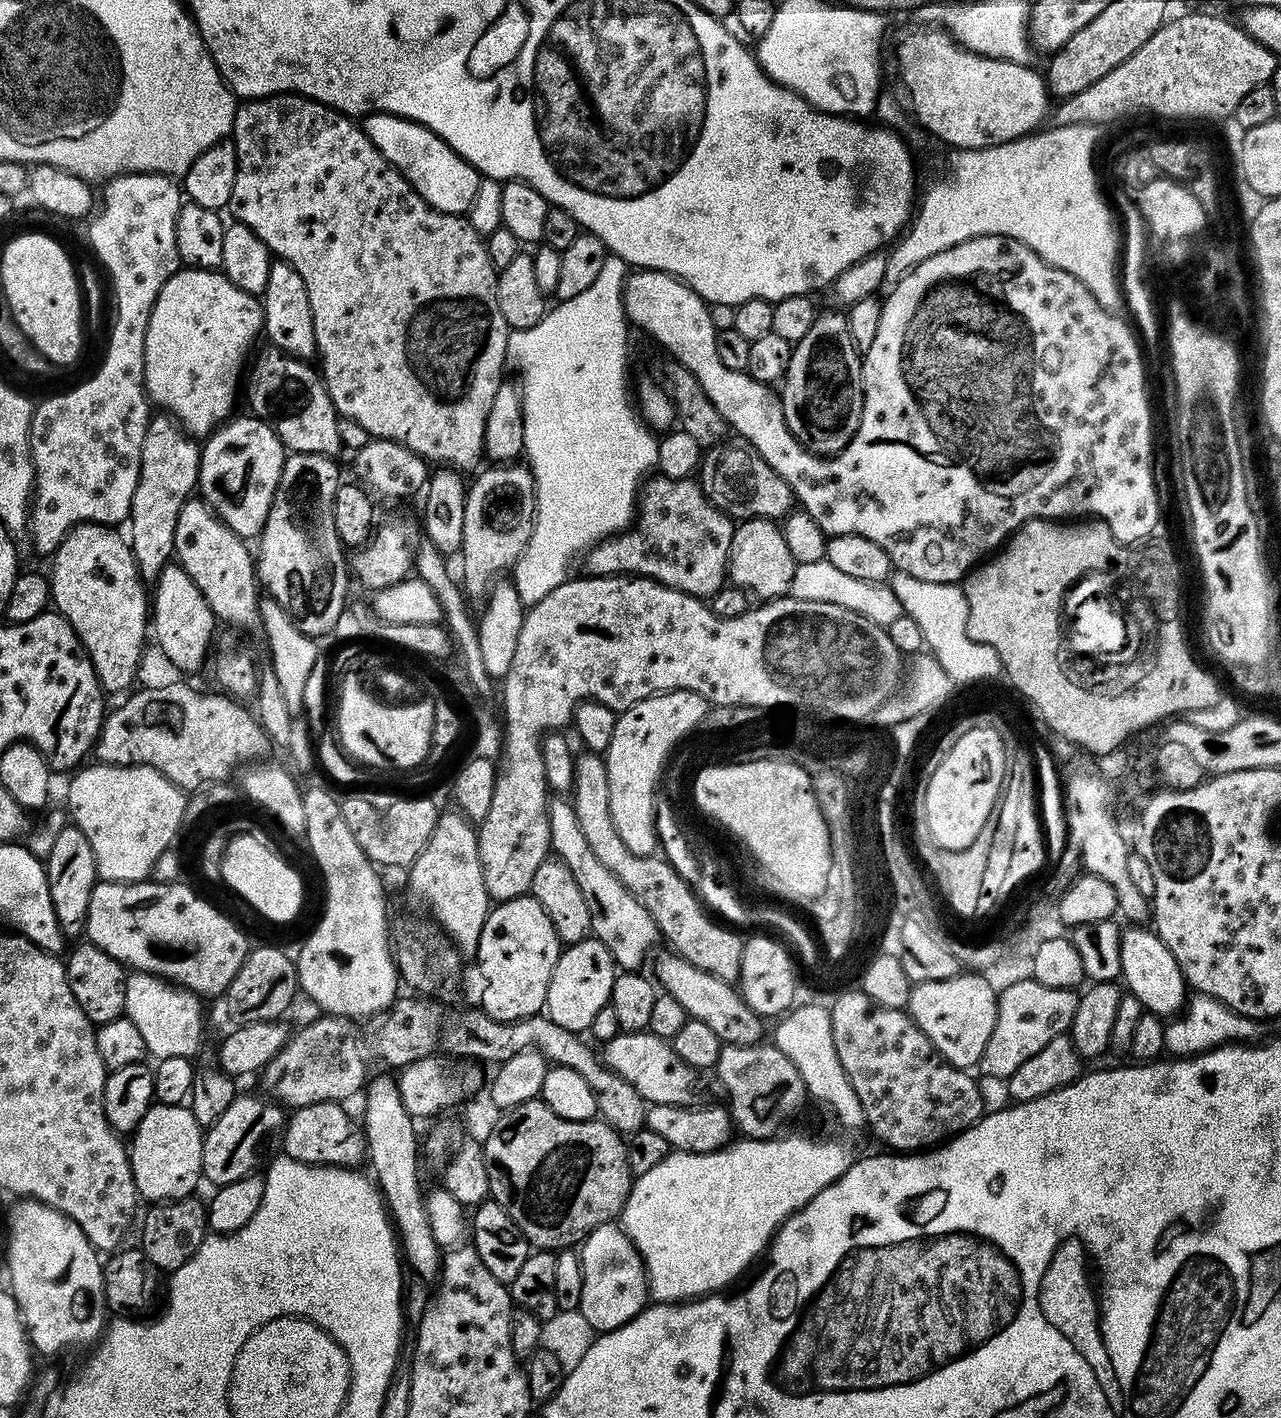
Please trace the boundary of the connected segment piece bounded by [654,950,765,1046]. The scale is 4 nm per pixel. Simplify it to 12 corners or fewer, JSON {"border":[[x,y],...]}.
{"border":[[671,951],[655,983],[721,1045],[765,1039],[765,1021],[729,981]]}

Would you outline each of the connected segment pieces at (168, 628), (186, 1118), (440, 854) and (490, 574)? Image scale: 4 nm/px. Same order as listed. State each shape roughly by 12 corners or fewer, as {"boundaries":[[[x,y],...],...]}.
{"boundaries":[[[173,562],[155,580],[150,632],[196,672],[218,627],[194,578]],[[153,1103],[131,1133],[137,1197],[166,1204],[202,1184],[205,1129]],[[441,811],[407,873],[461,953],[490,911],[478,828]],[[520,462],[467,485],[462,591],[489,595],[526,550],[536,483]]]}

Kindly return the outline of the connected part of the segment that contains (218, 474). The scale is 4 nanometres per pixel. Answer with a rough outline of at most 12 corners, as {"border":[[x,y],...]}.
{"border":[[251,414],[203,441],[198,492],[248,542],[286,449]]}

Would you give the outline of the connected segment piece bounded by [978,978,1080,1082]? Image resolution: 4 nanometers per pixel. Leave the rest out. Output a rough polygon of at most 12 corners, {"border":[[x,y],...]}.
{"border":[[1014,982],[996,997],[979,1075],[1007,1081],[1071,1029],[1073,989]]}

